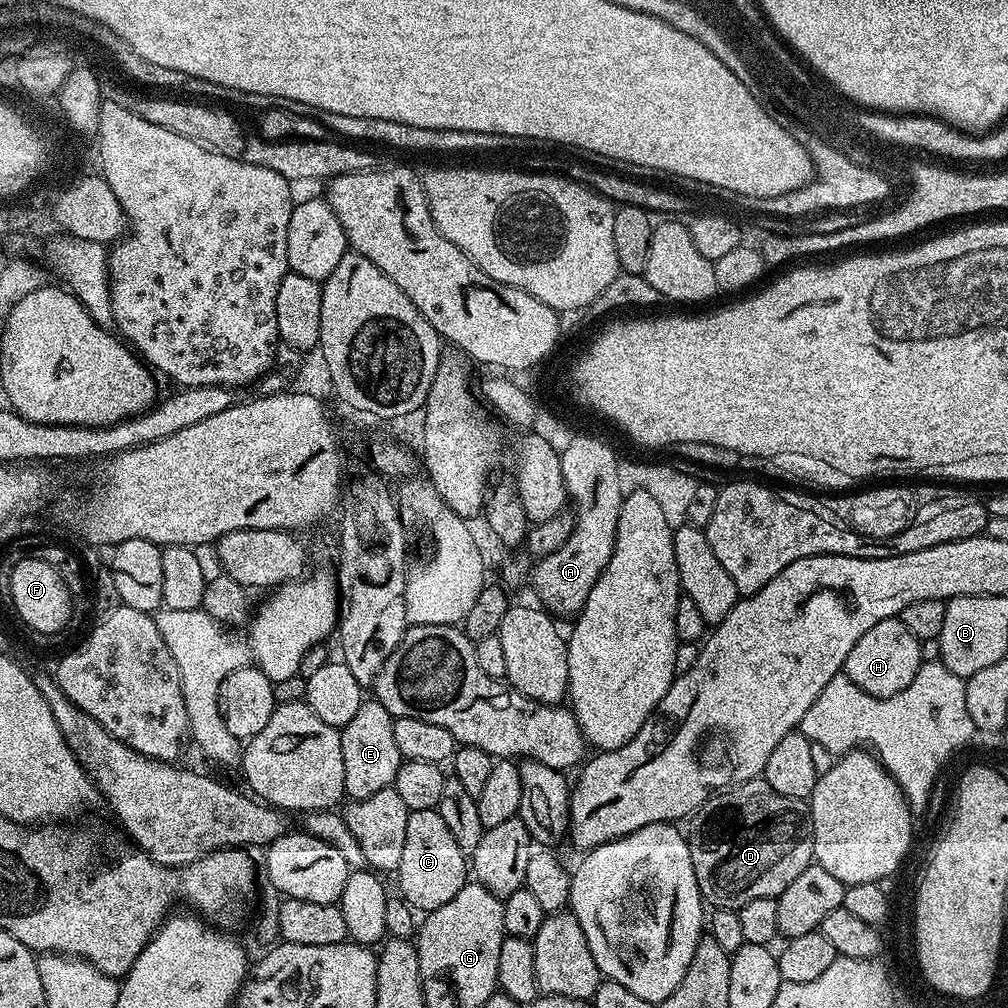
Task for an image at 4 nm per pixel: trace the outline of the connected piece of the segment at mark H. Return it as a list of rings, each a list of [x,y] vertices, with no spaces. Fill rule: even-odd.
[[[899,618],[878,622],[878,626],[866,630],[866,634],[862,634],[858,642],[854,642],[854,650],[846,654],[843,675],[848,676],[850,682],[854,682],[854,686],[858,686],[866,694],[878,698],[890,698],[906,690],[906,686],[914,682],[914,674],[918,674],[922,663],[920,642],[917,636],[906,630],[906,626]]]

